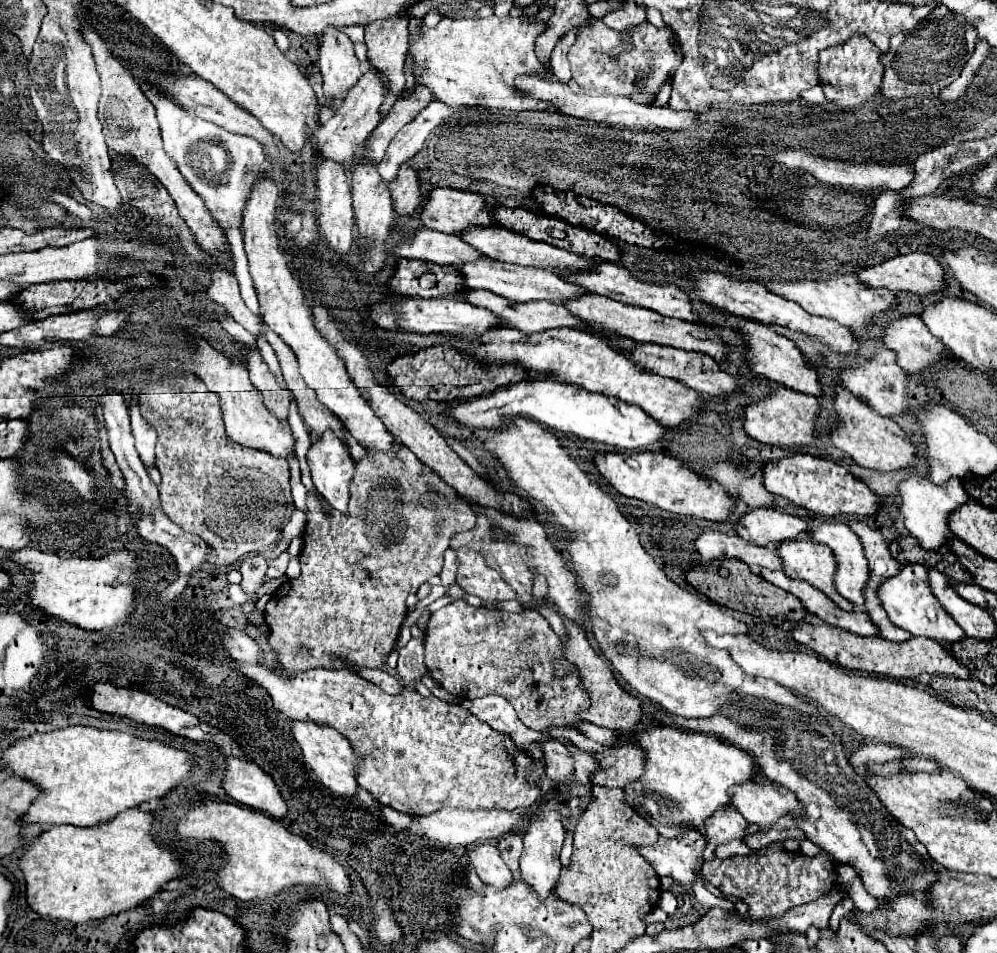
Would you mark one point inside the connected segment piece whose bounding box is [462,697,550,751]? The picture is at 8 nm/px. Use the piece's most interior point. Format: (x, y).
(494, 711)

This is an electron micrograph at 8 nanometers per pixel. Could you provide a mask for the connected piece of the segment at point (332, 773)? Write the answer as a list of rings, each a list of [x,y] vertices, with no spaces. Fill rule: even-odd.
[[[292,721],[292,735],[298,741],[298,745],[302,747],[304,759],[306,763],[312,767],[312,771],[318,775],[318,779],[332,789],[338,795],[354,795],[356,793],[356,779],[354,779],[354,767],[356,767],[356,755],[350,747],[350,743],[346,743],[346,737],[340,735],[336,729],[328,727],[328,725],[320,725],[314,721]]]

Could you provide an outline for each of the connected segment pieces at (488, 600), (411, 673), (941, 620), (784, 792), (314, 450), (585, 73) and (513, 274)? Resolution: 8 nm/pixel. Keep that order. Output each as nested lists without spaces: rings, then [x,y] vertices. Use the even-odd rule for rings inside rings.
[[[468,547],[456,549],[458,555],[458,585],[484,601],[486,609],[500,609],[498,603],[516,599],[516,591],[500,577],[500,573],[486,565],[484,557]]]
[[[412,637],[400,651],[398,651],[398,675],[404,681],[414,681],[418,675],[426,673],[424,663],[424,637]]]
[[[904,565],[904,571],[900,571],[898,577],[886,579],[886,583],[882,583],[882,587],[878,589],[878,597],[882,599],[882,607],[886,607],[890,621],[902,627],[904,631],[912,633],[914,637],[928,637],[938,641],[940,645],[956,643],[966,637],[966,633],[954,623],[954,619],[932,595],[928,583],[928,569],[922,565]]]
[[[748,781],[732,787],[730,805],[748,821],[756,823],[762,829],[768,829],[776,823],[786,811],[802,811],[802,803],[798,803],[786,787],[778,783],[762,783]]]
[[[326,431],[310,447],[308,465],[312,471],[314,487],[320,495],[338,511],[348,507],[348,487],[354,473],[354,461],[346,451],[344,443],[332,433]]]
[[[594,17],[590,19],[590,25],[578,25],[576,29],[576,41],[568,51],[568,61],[572,65],[572,79],[582,89],[604,95],[624,95],[636,103],[654,103],[660,87],[680,67],[682,55],[670,27],[658,29],[648,21],[640,23],[632,33],[632,47],[616,57],[610,57],[610,53],[614,47],[620,47],[620,31],[606,27],[602,19]]]
[[[490,257],[482,259],[482,263],[470,263],[470,267],[460,267],[460,271],[462,271],[462,275],[466,275],[466,283],[470,283],[470,289],[486,289],[486,291],[502,295],[502,297],[506,297],[510,301],[516,301],[516,303],[550,301],[550,303],[562,305],[564,301],[578,299],[578,297],[582,297],[586,293],[584,287],[564,281],[554,271],[508,265],[508,263],[502,263],[502,261],[494,261]]]

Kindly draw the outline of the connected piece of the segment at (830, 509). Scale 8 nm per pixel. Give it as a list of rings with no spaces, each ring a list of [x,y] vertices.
[[[790,455],[764,467],[764,485],[770,493],[790,499],[794,505],[804,507],[822,517],[836,517],[840,513],[854,513],[872,517],[880,511],[882,499],[860,479],[856,479],[846,467],[812,455]]]

